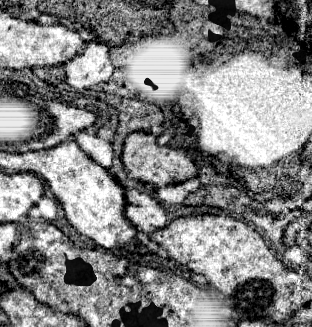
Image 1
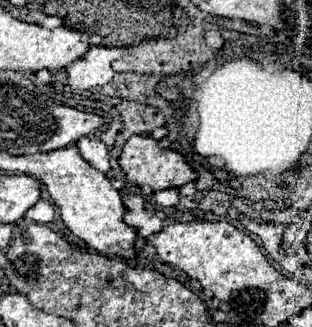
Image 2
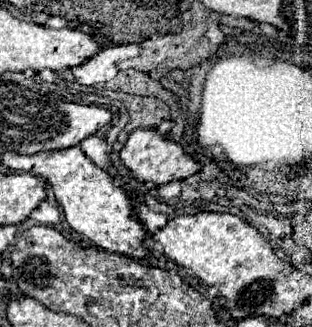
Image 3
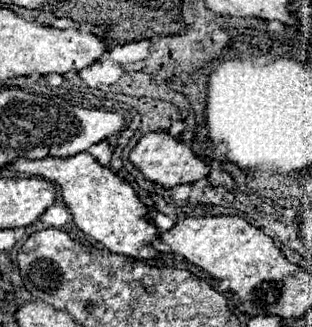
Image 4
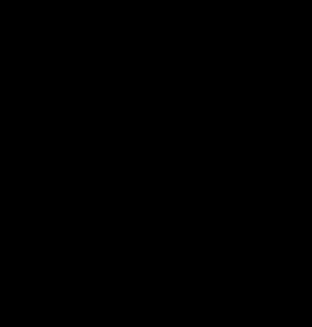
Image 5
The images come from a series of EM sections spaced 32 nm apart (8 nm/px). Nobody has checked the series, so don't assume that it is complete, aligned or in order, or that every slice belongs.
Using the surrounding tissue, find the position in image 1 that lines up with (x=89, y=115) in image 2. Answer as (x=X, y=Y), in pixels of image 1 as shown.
(x=91, y=112)

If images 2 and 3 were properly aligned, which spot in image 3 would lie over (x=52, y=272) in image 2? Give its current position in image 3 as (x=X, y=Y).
(x=59, y=272)

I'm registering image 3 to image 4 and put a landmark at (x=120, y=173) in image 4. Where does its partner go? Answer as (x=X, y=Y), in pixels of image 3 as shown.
(x=112, y=172)

